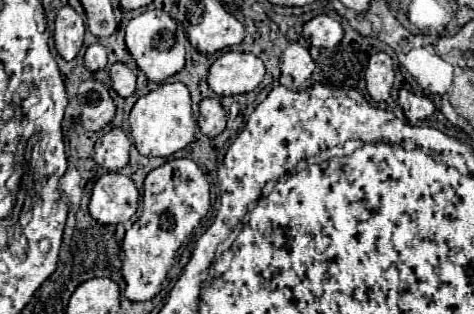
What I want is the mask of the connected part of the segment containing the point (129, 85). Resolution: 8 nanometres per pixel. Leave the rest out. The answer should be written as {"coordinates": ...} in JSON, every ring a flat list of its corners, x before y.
{"coordinates":[[114,63,112,69,110,69,110,77,112,77,112,89,120,97,130,97,134,93,134,89,136,89,136,75,126,63]]}

